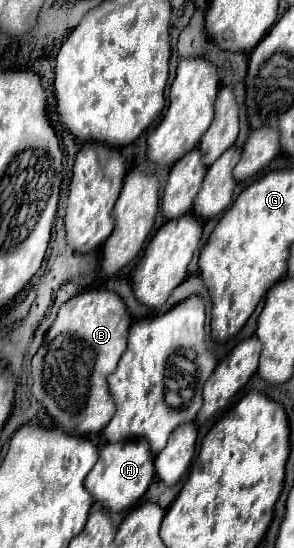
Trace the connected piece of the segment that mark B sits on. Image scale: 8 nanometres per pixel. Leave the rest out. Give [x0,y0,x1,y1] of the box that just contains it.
[31,289,131,435]

